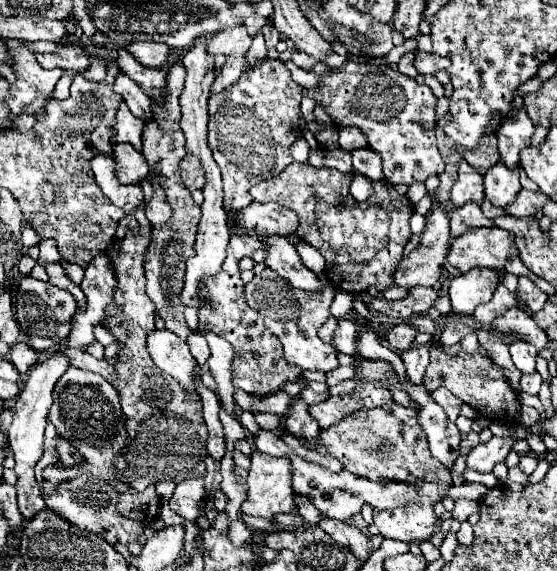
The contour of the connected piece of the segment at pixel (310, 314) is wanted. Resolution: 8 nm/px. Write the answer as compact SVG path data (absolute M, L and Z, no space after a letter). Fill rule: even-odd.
M265 267L261 275L257 275L247 287L245 287L245 301L251 309L259 311L263 315L265 327L273 333L279 335L279 341L283 345L283 359L291 365L297 365L301 371L331 371L335 369L337 355L335 349L325 345L317 331L319 327L329 319L329 305L335 297L335 289L327 289L321 295L311 295L305 291L299 291L291 287L287 281L279 279L279 275L271 269Z

